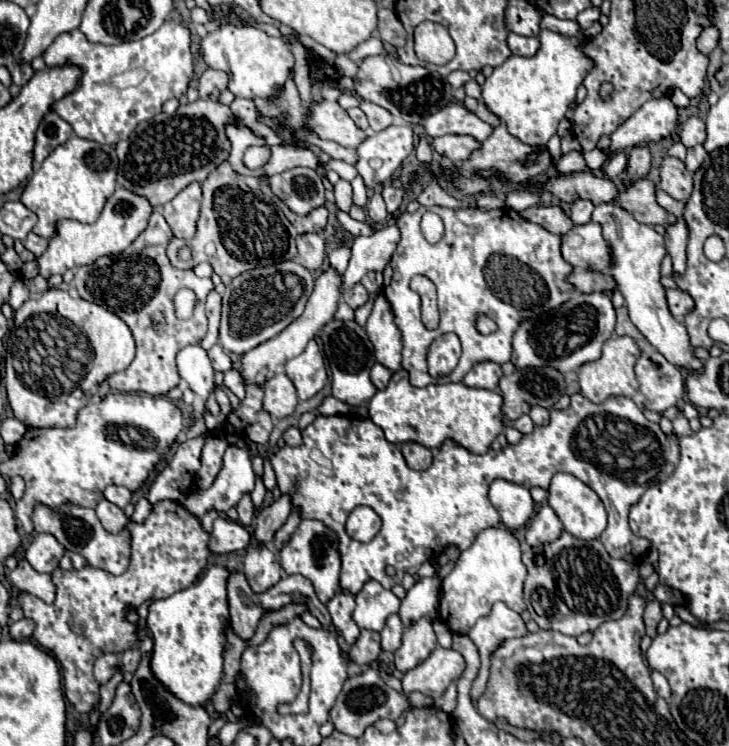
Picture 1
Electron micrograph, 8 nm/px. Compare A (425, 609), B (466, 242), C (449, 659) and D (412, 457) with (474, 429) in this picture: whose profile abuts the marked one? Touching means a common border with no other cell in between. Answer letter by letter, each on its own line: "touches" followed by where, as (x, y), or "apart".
A: apart
B: touches (429, 383)
C: apart
D: touches (418, 443)

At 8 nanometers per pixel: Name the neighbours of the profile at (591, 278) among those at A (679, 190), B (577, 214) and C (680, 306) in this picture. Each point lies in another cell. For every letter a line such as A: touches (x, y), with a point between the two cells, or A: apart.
A: apart
B: apart
C: apart

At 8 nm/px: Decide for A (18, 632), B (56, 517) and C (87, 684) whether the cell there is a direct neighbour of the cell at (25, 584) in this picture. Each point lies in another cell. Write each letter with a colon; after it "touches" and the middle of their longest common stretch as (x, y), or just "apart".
A: apart
B: apart
C: touches (42, 599)

